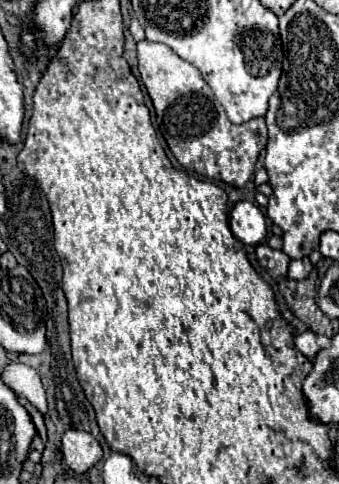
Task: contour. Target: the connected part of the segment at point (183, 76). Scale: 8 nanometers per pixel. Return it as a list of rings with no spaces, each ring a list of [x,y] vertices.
[[[140,41],[138,43],[138,69],[148,85],[148,95],[156,109],[156,121],[172,155],[184,169],[196,171],[208,179],[218,179],[234,187],[244,187],[254,173],[260,151],[266,147],[268,131],[264,117],[254,117],[244,125],[234,125],[226,117],[224,107],[216,101],[200,71],[182,61],[164,43]]]

